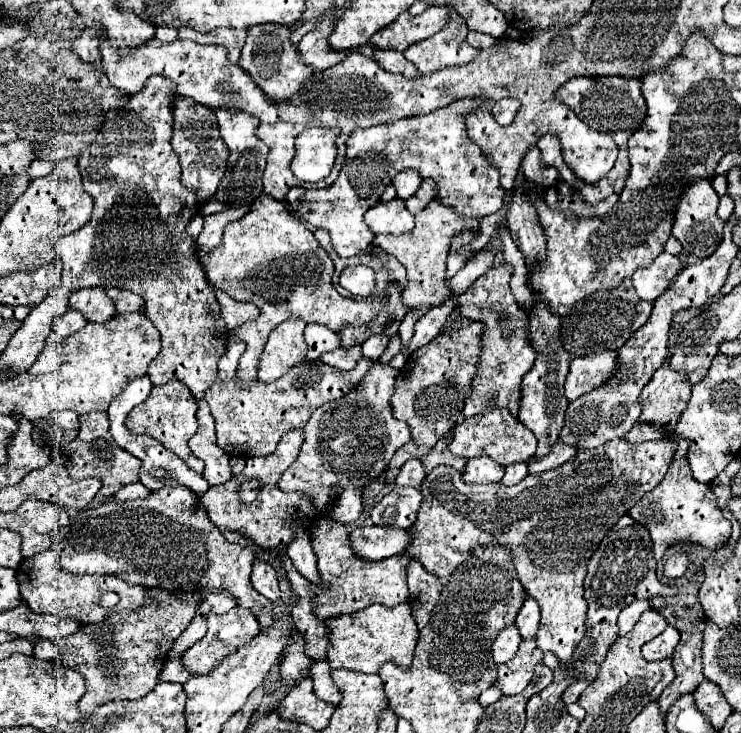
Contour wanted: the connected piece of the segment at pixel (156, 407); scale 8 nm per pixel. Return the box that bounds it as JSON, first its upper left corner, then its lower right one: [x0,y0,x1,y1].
[125,382,203,474]

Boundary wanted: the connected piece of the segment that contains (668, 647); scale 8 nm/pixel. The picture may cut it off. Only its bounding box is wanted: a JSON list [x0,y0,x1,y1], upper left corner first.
[641,626,679,660]

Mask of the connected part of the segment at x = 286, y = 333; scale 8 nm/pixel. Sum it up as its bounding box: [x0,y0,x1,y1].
[259,320,307,382]

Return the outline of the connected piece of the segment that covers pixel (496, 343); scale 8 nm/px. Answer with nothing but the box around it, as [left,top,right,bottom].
[455,262,537,418]

